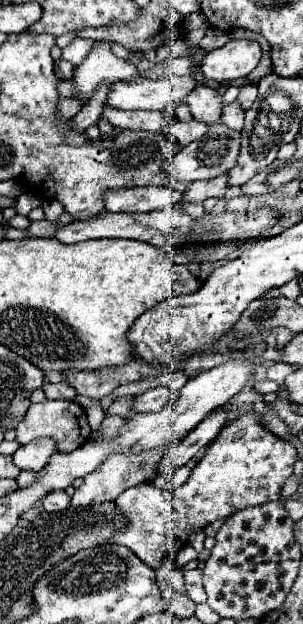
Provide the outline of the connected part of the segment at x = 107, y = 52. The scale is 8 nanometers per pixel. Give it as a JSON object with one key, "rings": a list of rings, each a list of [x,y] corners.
{"rings":[[[100,40],[98,44],[94,42],[86,60],[82,60],[74,68],[74,76],[72,76],[74,92],[76,98],[82,102],[82,106],[92,98],[94,90],[100,84],[114,80],[132,80],[138,74],[134,66],[116,58],[110,48],[112,48],[112,40]]]}

